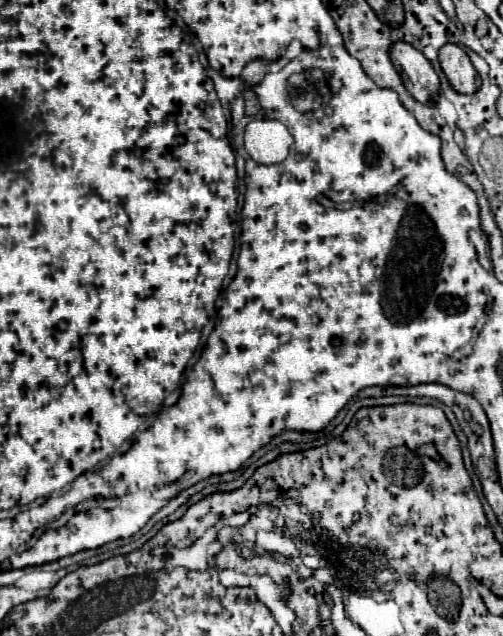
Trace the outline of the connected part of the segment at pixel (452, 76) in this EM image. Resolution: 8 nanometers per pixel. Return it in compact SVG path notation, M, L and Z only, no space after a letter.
M444 44L440 48L440 66L452 88L460 94L474 94L480 88L480 76L472 66L468 54L458 44Z

